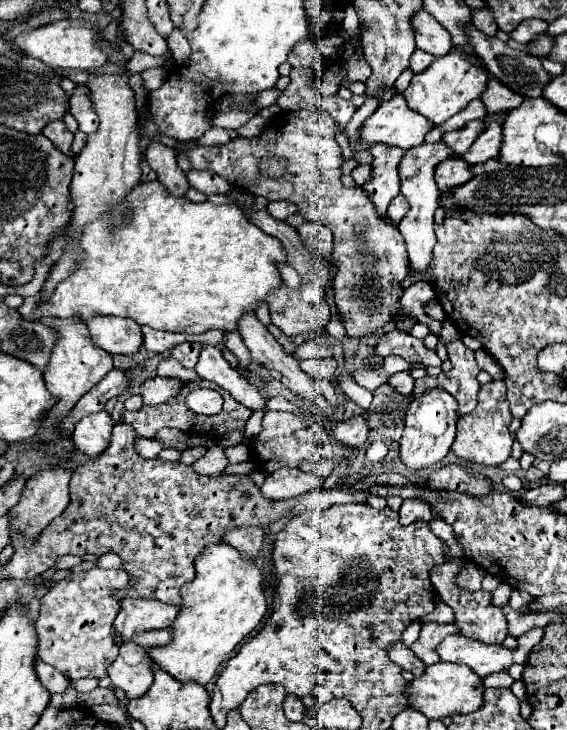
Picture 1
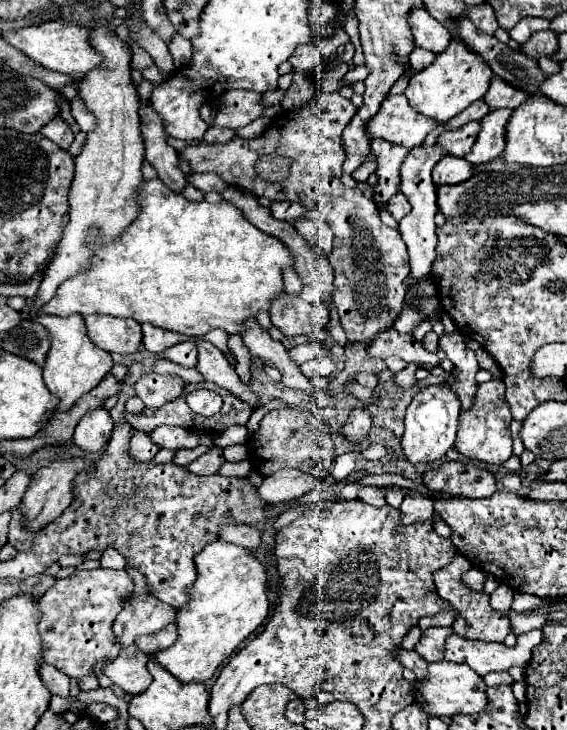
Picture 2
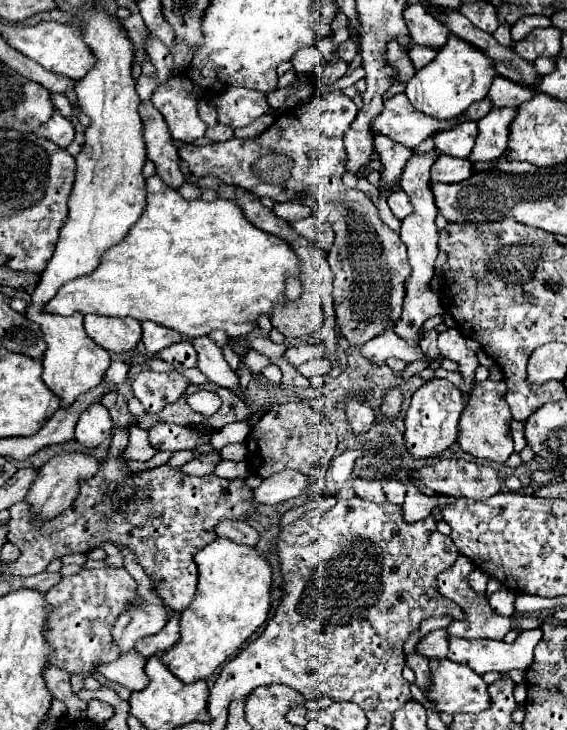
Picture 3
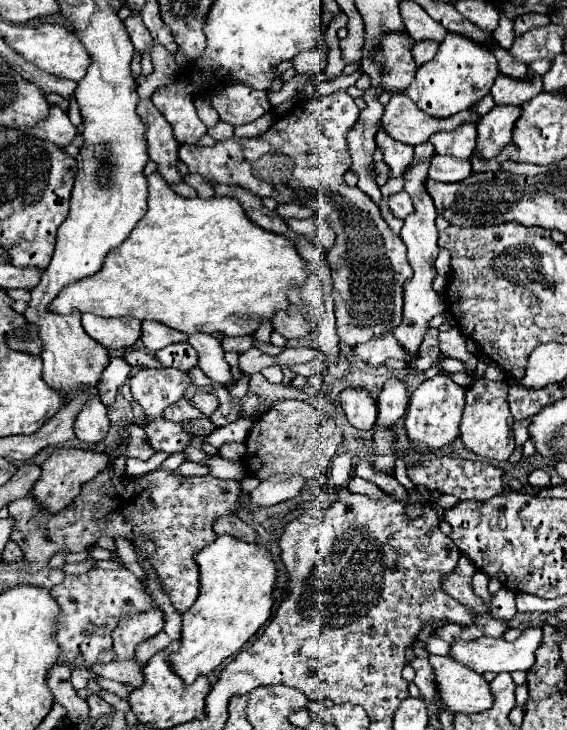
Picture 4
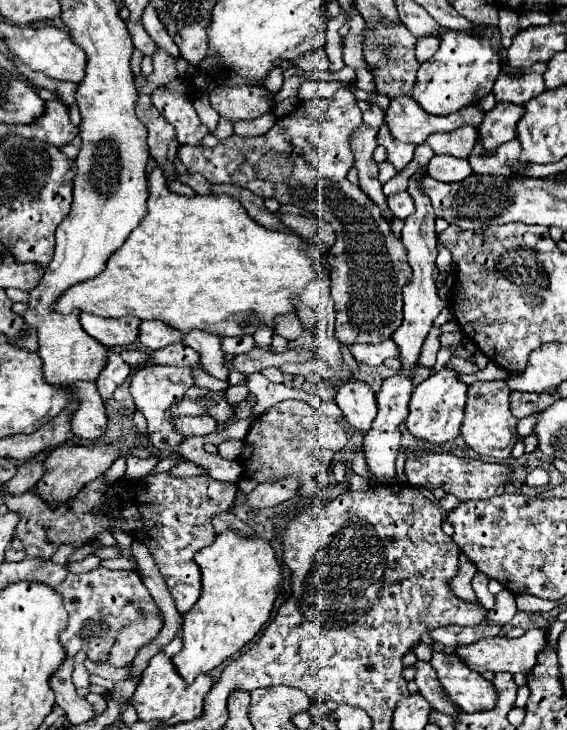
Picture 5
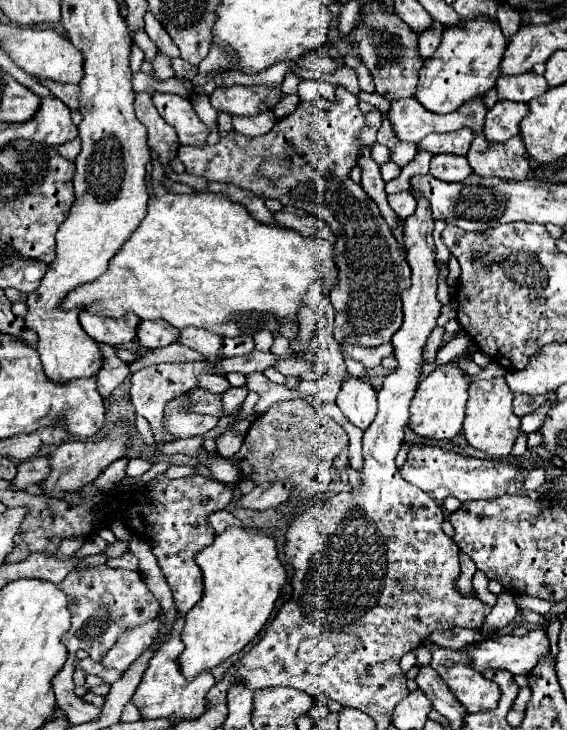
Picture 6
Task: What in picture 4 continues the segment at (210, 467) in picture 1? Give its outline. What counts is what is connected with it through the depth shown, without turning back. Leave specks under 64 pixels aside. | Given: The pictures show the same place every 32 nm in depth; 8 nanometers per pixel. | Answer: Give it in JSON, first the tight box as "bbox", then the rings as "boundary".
{"bbox":[176,462,210,476],"boundary":[[[184,462],[178,470],[176,470],[178,474],[182,474],[182,476],[204,476],[204,474],[208,474],[210,472],[210,468],[206,466],[206,464],[200,464],[200,462]]]}

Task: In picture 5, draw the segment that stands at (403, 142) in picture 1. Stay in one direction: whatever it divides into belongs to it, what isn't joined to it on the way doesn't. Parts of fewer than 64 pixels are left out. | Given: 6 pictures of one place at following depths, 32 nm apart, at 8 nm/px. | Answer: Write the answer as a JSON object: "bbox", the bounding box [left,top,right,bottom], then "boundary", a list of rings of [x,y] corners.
{"bbox":[384,96,484,144],"boundary":[[[396,96],[390,100],[390,106],[384,114],[384,122],[390,134],[400,142],[410,144],[424,144],[424,140],[434,132],[452,132],[464,124],[478,126],[484,114],[478,110],[476,104],[462,108],[460,112],[448,116],[432,116],[410,98],[410,96]]]}

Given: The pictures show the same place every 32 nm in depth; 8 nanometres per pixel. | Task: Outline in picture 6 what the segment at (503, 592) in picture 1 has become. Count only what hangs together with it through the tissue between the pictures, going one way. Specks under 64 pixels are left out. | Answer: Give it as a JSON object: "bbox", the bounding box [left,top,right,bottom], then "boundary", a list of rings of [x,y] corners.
{"bbox":[484,592,518,630],"boundary":[[[502,592],[498,594],[498,602],[496,606],[490,610],[490,614],[486,616],[486,624],[484,624],[484,630],[500,630],[502,626],[508,626],[514,616],[518,612],[518,606],[514,604],[514,596],[508,594],[508,592]]]}

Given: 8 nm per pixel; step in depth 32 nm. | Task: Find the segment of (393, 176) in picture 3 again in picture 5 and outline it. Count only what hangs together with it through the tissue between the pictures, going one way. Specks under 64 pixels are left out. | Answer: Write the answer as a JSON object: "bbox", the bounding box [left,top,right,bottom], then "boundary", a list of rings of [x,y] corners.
{"bbox":[378,128,414,174],"boundary":[[[380,128],[378,144],[386,148],[386,162],[390,162],[396,168],[396,174],[400,174],[404,170],[404,166],[408,166],[408,162],[414,156],[414,146],[394,140],[386,128]]]}

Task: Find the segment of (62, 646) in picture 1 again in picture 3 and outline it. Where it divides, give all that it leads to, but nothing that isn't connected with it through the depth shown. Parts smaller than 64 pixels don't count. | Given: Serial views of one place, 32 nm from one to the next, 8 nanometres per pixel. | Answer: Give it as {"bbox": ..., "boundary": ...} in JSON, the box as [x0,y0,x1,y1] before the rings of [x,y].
{"bbox":[44,568,136,674],"boundary":[[[124,568],[82,570],[66,576],[50,588],[44,596],[52,606],[52,616],[46,620],[44,638],[52,644],[54,652],[48,658],[52,666],[64,668],[70,674],[92,674],[98,664],[112,662],[112,624],[136,600],[136,582]]]}

